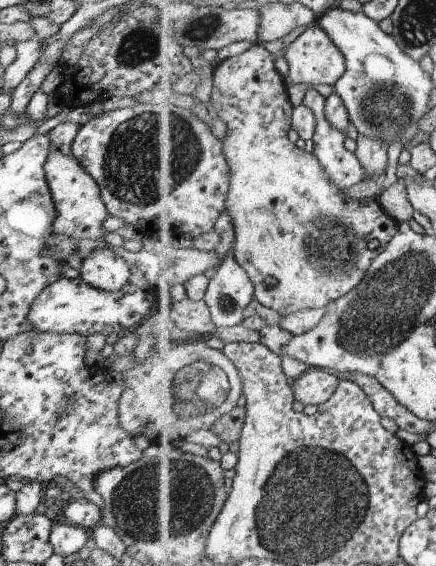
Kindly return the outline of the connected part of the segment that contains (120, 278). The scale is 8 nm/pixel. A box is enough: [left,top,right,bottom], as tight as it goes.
[79,249,139,293]

